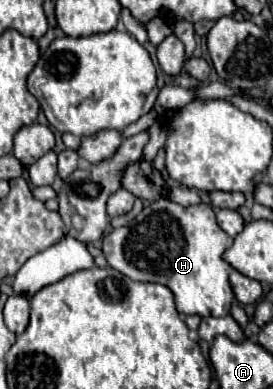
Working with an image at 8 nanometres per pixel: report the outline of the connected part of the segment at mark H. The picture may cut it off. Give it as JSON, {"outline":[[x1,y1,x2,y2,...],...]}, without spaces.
{"outline":[[167,197,147,203,133,223,113,229,103,239,107,263,133,281,161,283,175,295,177,311,183,315,223,317,229,315,235,301,229,285,233,267,223,259,233,239,217,225,215,211,205,205,183,207]]}

